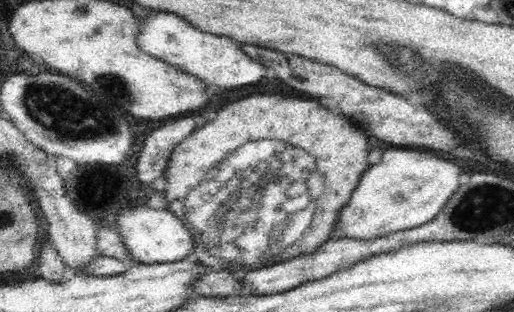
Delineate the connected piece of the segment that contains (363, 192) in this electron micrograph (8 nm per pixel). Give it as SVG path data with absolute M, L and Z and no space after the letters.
M388 149L384 150L380 161L369 165L364 170L358 185L353 189L349 202L341 207L340 217L337 219L335 235L340 239L372 239L372 237L384 237L388 233L404 231L427 220L434 219L435 215L446 205L446 201L454 195L454 191L460 187L460 167L452 161L438 159L424 155L414 149Z

